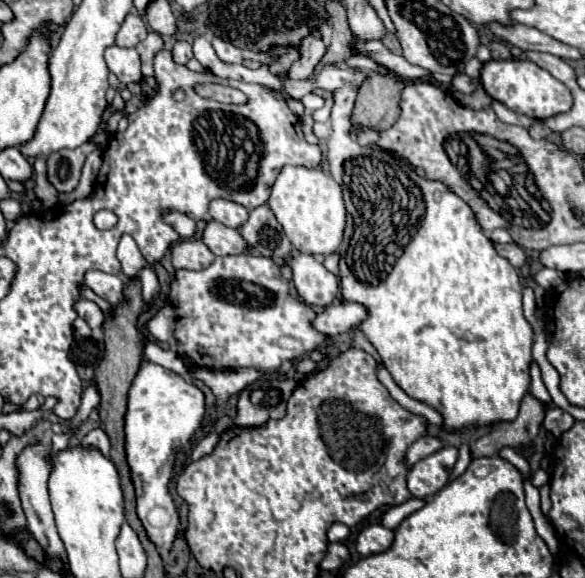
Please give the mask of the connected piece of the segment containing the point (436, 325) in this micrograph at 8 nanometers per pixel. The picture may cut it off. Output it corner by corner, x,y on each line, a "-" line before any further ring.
204,36
194,40
192,50
207,71
221,78
263,83
289,93
293,99
302,99
316,88
327,89
333,95
333,133
327,143
327,159
333,179
343,187
347,207
347,227
339,249
339,279
343,299
359,303
367,309
367,319
359,325
359,329
381,355
393,381
409,397
427,403
441,413
445,431
457,431
469,425
489,427
491,423
499,423
499,419
515,419
519,403
531,385
529,365
533,361
533,327
523,315
519,275
507,259
495,253
493,243
483,235
465,201
447,191
443,183
427,181
417,175
407,161
391,155
389,151
383,151
377,145
361,147
353,139
349,131
349,115
367,73
359,67
325,65
317,77
279,81
265,65
253,71
243,65
223,63

